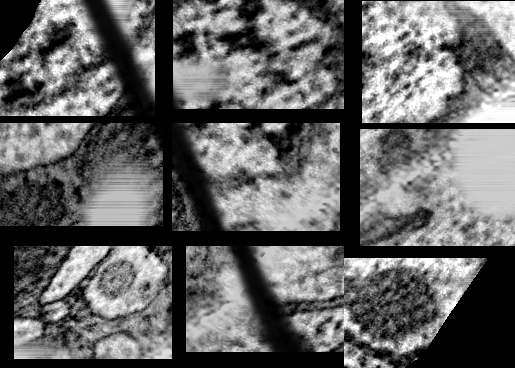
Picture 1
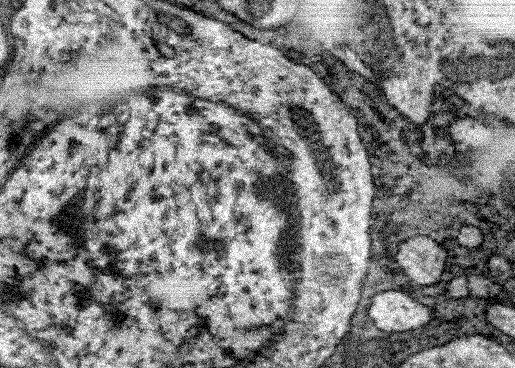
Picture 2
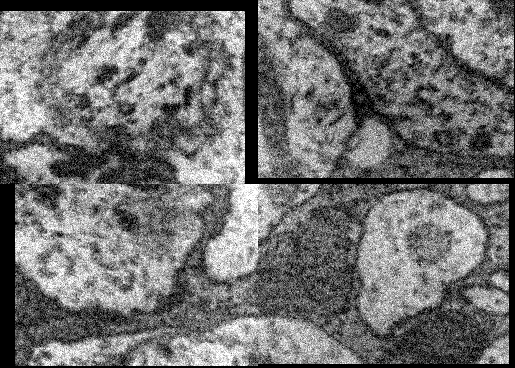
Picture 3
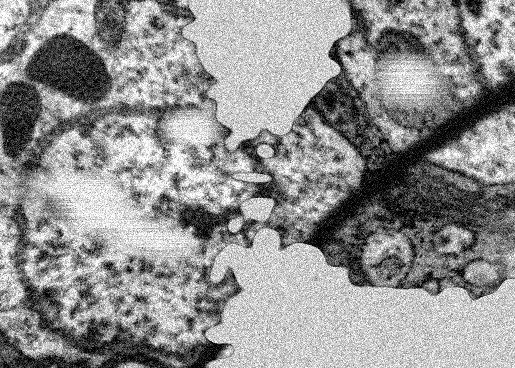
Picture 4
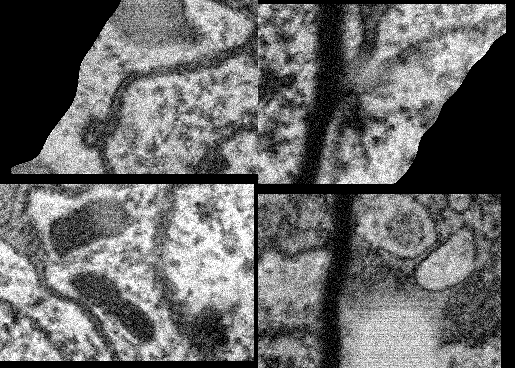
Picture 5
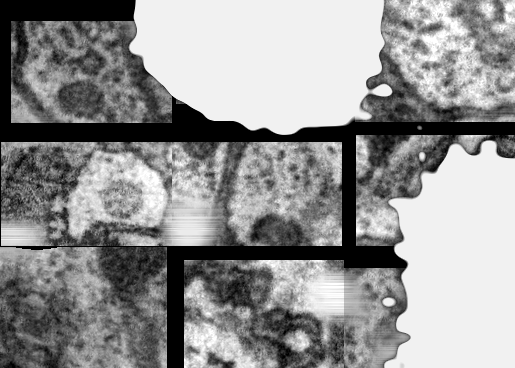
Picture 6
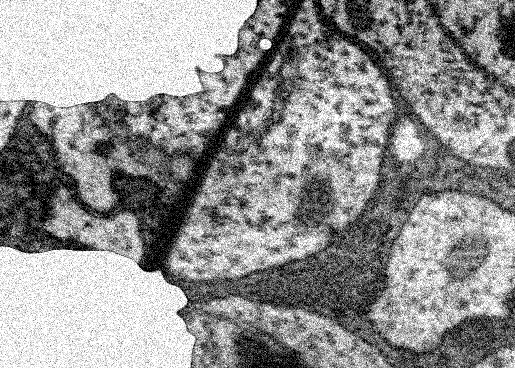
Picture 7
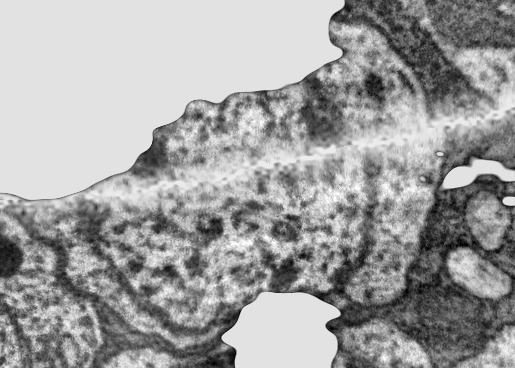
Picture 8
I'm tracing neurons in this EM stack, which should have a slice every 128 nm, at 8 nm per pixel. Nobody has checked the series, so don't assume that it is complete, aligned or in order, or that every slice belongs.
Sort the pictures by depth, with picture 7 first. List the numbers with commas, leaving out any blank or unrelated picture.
7, 3, 6, 1, 5, 4, 8, 2

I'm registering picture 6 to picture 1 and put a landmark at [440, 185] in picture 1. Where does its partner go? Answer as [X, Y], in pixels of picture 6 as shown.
[30, 289]

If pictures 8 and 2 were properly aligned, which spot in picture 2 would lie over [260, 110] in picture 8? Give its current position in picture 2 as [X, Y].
[189, 150]

